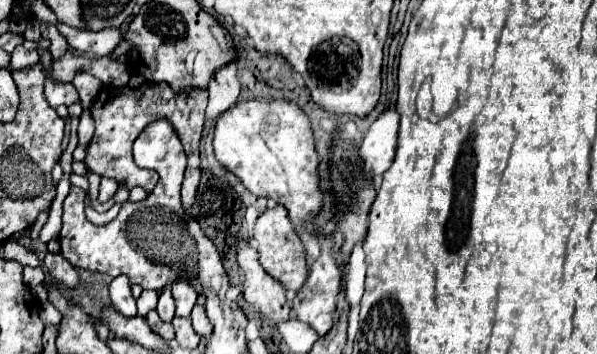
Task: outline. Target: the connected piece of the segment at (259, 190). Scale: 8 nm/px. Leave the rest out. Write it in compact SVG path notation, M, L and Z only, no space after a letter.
M242 101L222 113L214 131L216 159L254 193L272 197L288 209L296 231L308 227L308 213L318 215L324 199L320 193L318 165L320 159L314 147L314 135L308 115L294 103L276 101Z

